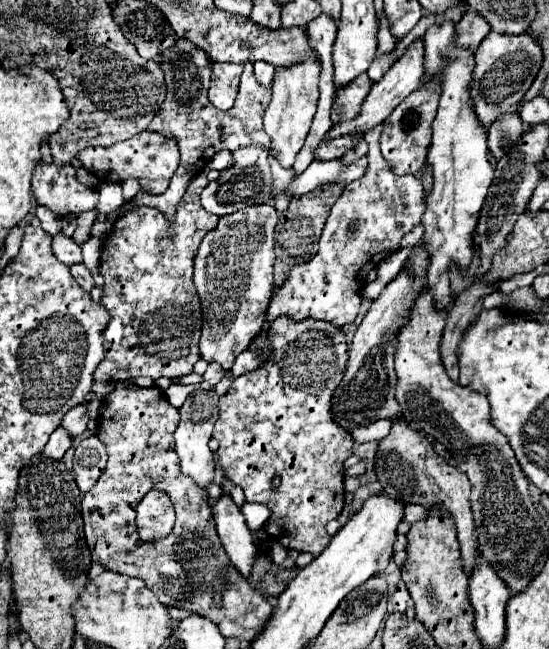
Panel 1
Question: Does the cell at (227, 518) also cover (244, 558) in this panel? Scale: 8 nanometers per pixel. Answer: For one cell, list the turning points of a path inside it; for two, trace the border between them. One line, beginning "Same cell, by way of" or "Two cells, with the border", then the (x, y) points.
Same cell, by way of (241, 537)

